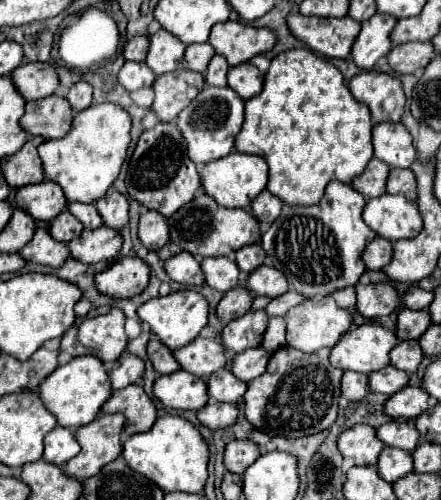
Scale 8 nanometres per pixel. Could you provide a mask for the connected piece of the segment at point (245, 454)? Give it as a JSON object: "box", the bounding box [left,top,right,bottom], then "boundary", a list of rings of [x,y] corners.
{"box":[224,440,260,474],"boundary":[[[230,440],[224,448],[224,466],[232,474],[242,474],[258,456],[260,450],[250,440]]]}

